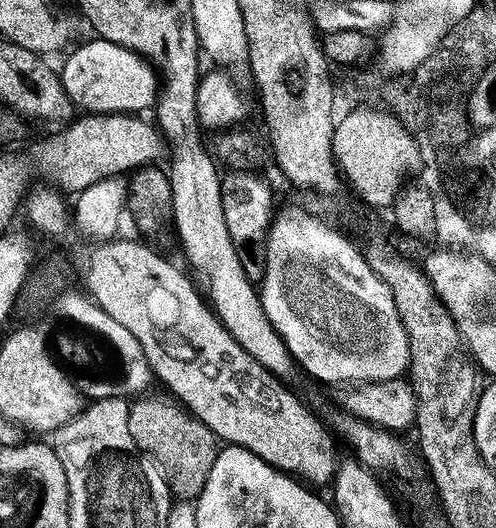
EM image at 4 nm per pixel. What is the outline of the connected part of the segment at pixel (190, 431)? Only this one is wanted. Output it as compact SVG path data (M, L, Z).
M150 396L130 401L129 434L133 434L133 442L137 442L139 449L159 465L172 497L194 501L205 490L205 482L209 482L213 462L217 462L221 451L221 441L209 426L205 426L205 422L198 420L186 408L170 399L158 400Z

